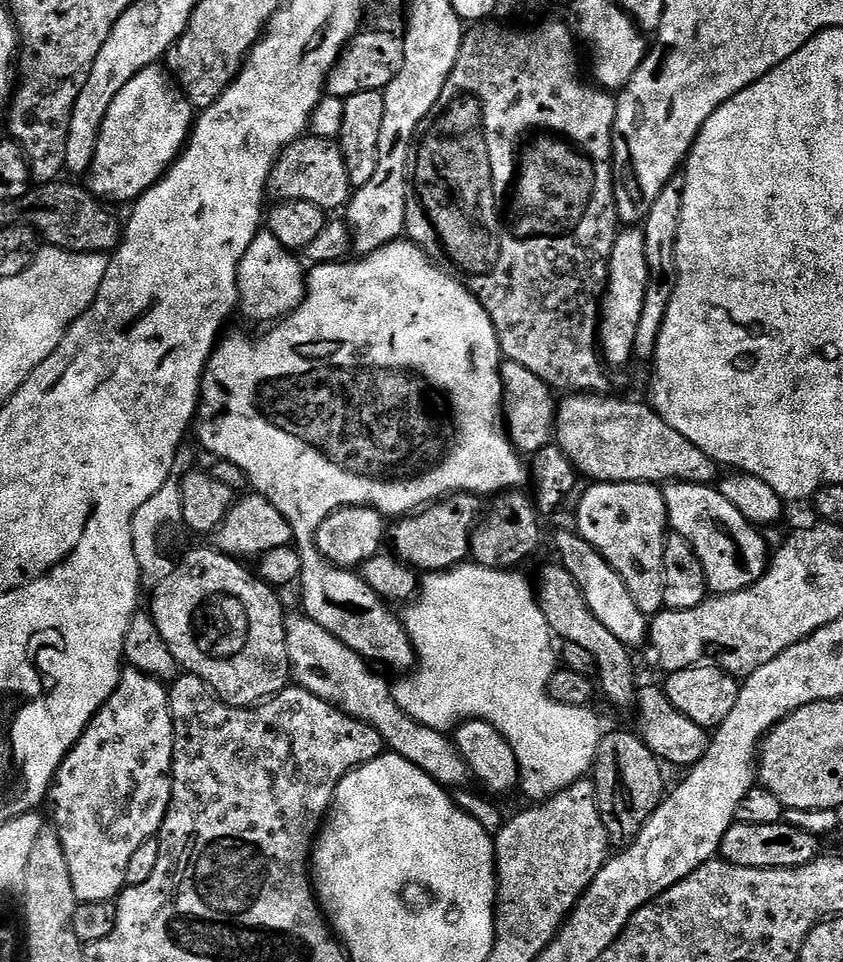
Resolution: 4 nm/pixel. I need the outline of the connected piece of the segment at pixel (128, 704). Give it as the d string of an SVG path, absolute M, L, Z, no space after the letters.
M125 667L120 674L120 681L110 694L110 698L94 714L88 724L88 729L78 738L78 742L66 754L66 758L56 771L56 778L52 782L50 805L52 816L56 819L54 830L60 835L62 848L66 854L66 866L70 866L70 882L74 886L74 894L79 903L102 902L103 900L115 901L128 884L126 866L130 866L130 858L142 846L142 842L153 839L159 833L162 822L168 813L170 798L172 797L172 755L174 754L174 726L172 725L172 706L168 698L168 688L165 681L156 680L153 676L142 674L136 668Z

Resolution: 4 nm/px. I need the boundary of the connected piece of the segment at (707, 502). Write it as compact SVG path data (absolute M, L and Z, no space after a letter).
M672 482L664 488L668 523L675 535L686 538L702 562L709 593L725 596L748 588L762 578L770 563L770 548L757 525L751 524L726 498L719 487Z

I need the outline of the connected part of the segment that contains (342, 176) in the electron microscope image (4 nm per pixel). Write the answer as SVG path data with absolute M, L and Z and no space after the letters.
M311 134L301 136L280 153L268 179L268 192L276 195L277 201L310 202L325 210L343 209L353 191L339 143Z

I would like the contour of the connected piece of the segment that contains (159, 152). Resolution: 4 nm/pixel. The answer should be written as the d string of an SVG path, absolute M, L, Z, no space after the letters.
M160 66L142 69L138 74L134 74L134 78L130 78L130 82L126 82L126 86L122 86L122 90L118 90L114 102L110 102L106 110L92 169L86 174L88 191L104 202L113 200L116 204L127 205L129 202L139 200L142 193L153 188L163 178L165 172L176 163L184 151L184 145L187 144L193 127L192 103L174 83L173 77Z

